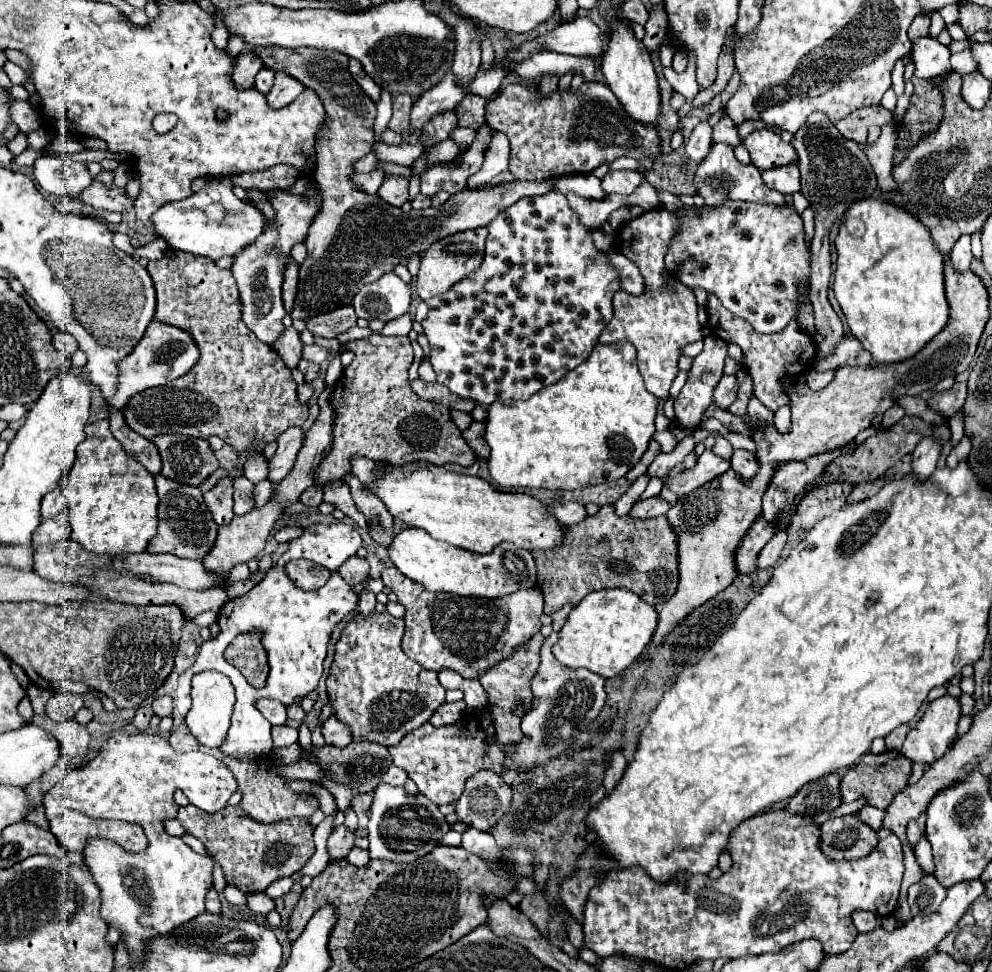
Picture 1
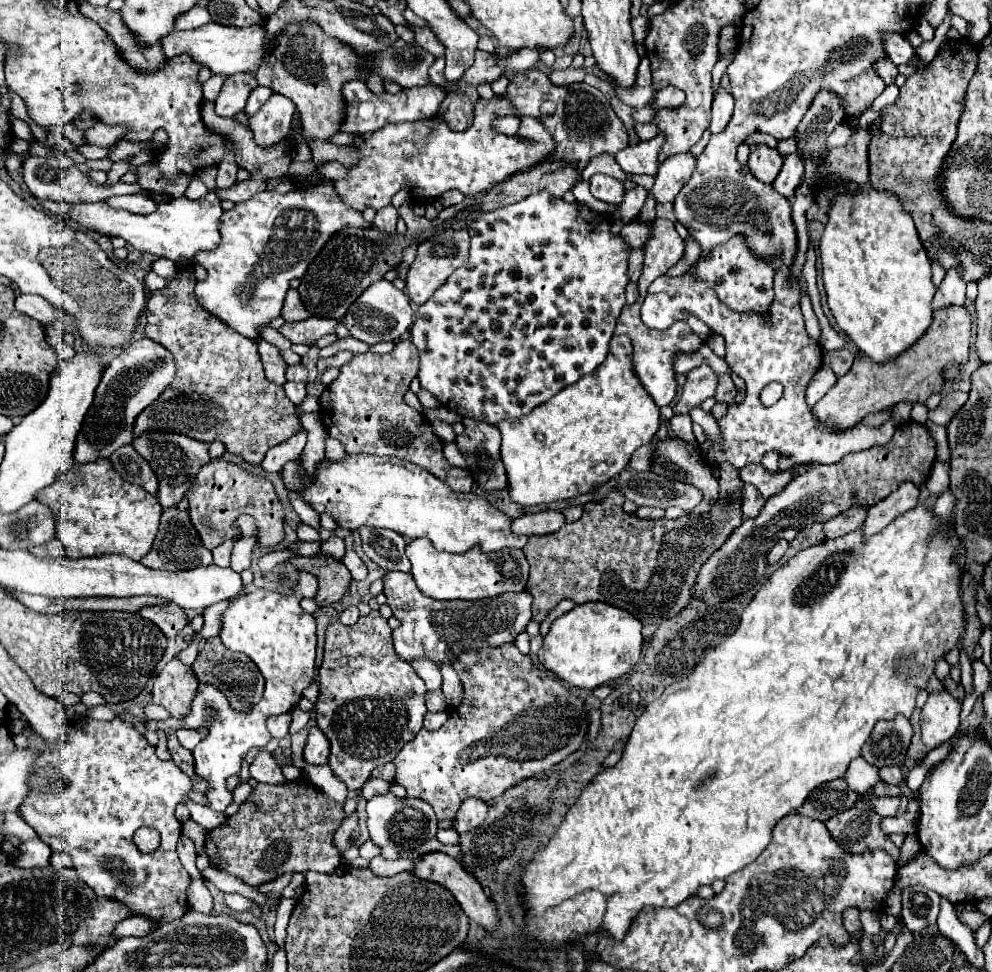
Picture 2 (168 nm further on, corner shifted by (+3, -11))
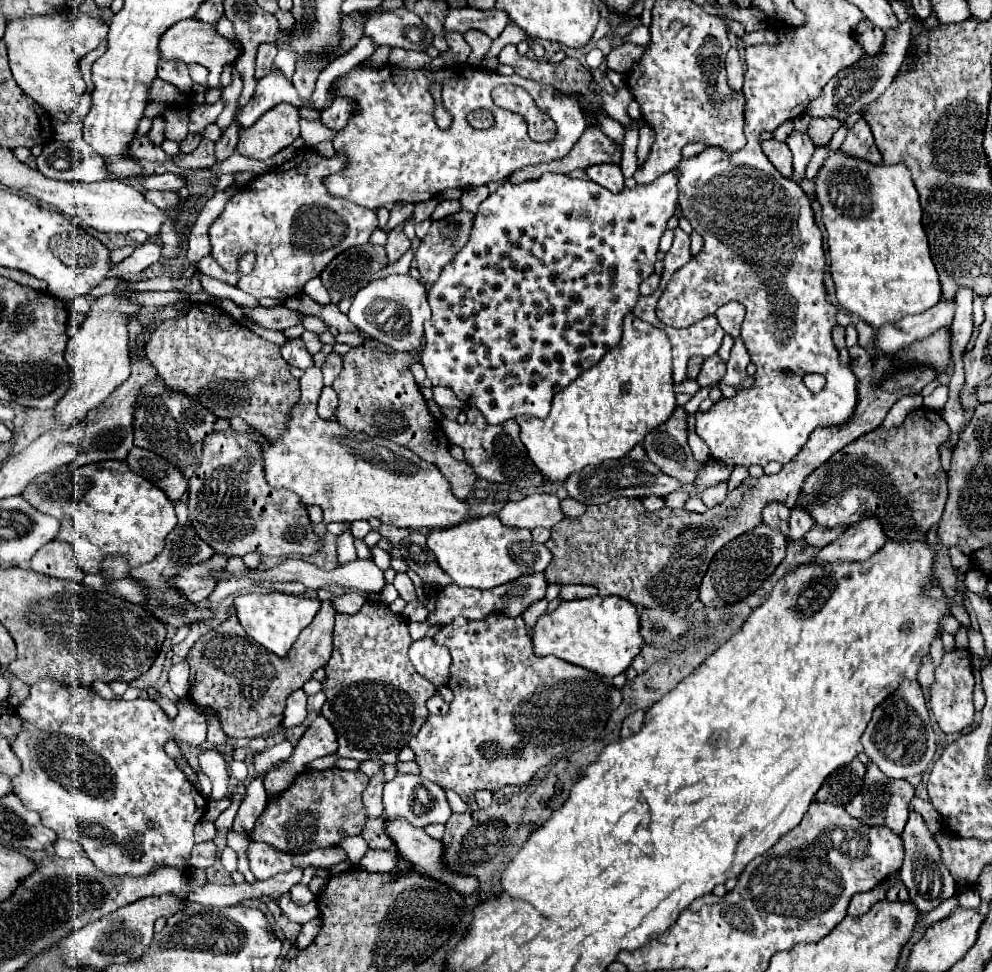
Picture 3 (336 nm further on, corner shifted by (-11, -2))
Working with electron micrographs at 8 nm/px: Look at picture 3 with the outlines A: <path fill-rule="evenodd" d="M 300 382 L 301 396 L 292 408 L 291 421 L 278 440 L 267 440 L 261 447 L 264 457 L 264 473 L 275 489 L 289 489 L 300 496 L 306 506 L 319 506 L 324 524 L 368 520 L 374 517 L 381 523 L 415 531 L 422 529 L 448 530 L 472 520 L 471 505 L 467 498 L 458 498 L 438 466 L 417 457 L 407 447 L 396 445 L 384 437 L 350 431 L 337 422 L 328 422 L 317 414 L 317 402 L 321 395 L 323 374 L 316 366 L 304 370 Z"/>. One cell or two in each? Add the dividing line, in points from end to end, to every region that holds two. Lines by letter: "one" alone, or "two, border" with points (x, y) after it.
A: one

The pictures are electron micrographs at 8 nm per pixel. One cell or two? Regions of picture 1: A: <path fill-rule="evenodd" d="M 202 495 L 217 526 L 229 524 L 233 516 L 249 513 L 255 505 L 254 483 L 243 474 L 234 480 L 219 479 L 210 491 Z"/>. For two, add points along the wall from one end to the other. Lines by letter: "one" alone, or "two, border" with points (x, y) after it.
A: two, border (233, 480), (232, 510), (234, 515)

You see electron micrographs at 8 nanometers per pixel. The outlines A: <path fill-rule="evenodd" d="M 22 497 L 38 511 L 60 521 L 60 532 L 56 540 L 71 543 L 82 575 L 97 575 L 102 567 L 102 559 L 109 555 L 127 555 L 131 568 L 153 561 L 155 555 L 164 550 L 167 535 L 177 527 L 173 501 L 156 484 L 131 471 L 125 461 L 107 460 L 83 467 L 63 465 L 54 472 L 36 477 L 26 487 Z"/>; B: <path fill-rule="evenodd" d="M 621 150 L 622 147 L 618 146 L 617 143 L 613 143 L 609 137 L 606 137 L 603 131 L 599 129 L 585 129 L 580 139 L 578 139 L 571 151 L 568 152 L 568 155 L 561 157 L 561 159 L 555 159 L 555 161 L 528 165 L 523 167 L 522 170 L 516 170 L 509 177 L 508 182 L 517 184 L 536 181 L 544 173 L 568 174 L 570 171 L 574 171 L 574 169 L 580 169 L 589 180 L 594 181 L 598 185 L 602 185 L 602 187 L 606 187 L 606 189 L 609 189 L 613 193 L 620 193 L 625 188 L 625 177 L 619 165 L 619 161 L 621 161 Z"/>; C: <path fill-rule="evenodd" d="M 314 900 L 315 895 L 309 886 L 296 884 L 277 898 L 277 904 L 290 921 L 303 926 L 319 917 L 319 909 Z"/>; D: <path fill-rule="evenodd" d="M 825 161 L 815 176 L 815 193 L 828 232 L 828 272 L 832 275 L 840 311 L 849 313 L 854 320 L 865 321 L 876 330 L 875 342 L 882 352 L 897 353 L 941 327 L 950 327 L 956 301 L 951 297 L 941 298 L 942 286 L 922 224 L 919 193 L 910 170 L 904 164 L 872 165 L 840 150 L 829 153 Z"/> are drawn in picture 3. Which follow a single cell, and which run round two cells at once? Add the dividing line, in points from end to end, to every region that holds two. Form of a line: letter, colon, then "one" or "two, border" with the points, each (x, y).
A: one
B: two, border (618, 164), (614, 162), (601, 162), (592, 164), (583, 171)
C: two, border (289, 890), (291, 898), (299, 904), (303, 905), (313, 901)
D: two, border (941, 298), (935, 305), (922, 312), (906, 314), (897, 322), (883, 325), (876, 330)

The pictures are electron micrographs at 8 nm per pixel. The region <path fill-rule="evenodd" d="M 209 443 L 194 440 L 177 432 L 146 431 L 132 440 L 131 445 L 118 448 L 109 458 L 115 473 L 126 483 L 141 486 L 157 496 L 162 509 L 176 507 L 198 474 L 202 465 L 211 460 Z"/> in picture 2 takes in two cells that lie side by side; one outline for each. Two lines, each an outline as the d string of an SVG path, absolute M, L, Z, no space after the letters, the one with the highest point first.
M146 431L132 440L131 446L153 468L159 480L157 494L162 509L176 507L185 497L185 493L198 474L202 465L211 460L208 449L209 443L194 440L177 432Z
M127 445L118 448L109 461L115 473L126 483L141 486L152 496L157 496L159 480L150 464L142 459L134 447Z

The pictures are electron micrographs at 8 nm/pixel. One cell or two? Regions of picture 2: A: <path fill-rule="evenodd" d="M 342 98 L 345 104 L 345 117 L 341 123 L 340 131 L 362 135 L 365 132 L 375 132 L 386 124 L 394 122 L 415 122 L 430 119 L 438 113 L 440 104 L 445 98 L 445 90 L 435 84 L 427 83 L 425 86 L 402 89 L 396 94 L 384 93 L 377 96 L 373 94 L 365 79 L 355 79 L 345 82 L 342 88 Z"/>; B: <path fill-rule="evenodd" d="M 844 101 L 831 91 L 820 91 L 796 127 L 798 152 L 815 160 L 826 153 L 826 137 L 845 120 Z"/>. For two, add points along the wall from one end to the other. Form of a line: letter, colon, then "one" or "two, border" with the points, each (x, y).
A: one
B: one

